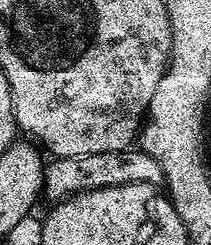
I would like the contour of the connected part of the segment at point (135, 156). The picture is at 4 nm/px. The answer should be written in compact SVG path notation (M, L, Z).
M140 150L59 156L46 163L43 196L44 199L49 199L49 202L60 202L79 192L90 192L96 188L123 186L124 184L164 185L165 175L161 169L161 163L151 154Z

